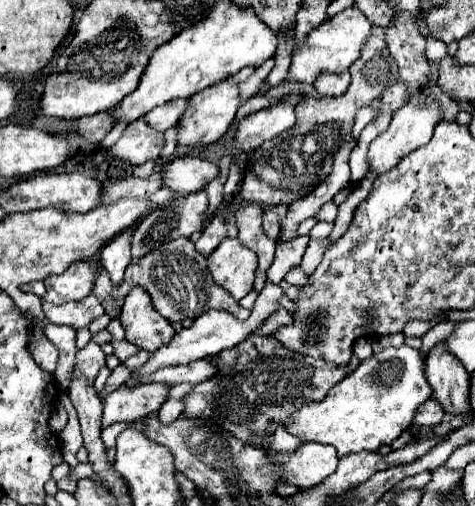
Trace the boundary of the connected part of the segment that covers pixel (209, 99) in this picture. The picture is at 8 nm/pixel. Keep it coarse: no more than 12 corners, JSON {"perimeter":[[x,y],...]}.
{"perimeter":[[232,77],[196,93],[178,123],[180,145],[228,131],[240,103]]}

